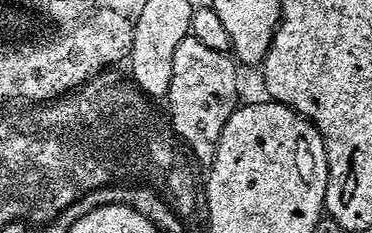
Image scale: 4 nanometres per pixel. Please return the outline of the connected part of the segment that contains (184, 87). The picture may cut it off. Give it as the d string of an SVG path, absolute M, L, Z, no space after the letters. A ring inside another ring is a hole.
M189 35L180 39L176 55L172 57L172 83L164 98L165 104L170 104L168 120L178 137L188 146L193 160L202 167L214 162L224 123L228 123L240 104L238 73L233 64L235 62L227 54L212 51L212 47Z

